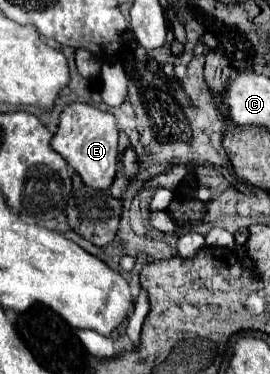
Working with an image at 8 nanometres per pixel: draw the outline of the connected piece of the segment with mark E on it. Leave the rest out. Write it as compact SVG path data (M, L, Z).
M71 102L63 108L57 124L57 132L51 140L53 150L57 150L67 164L83 178L83 182L91 188L107 190L115 178L117 170L117 126L115 118L109 112L103 112L91 104L83 102Z

